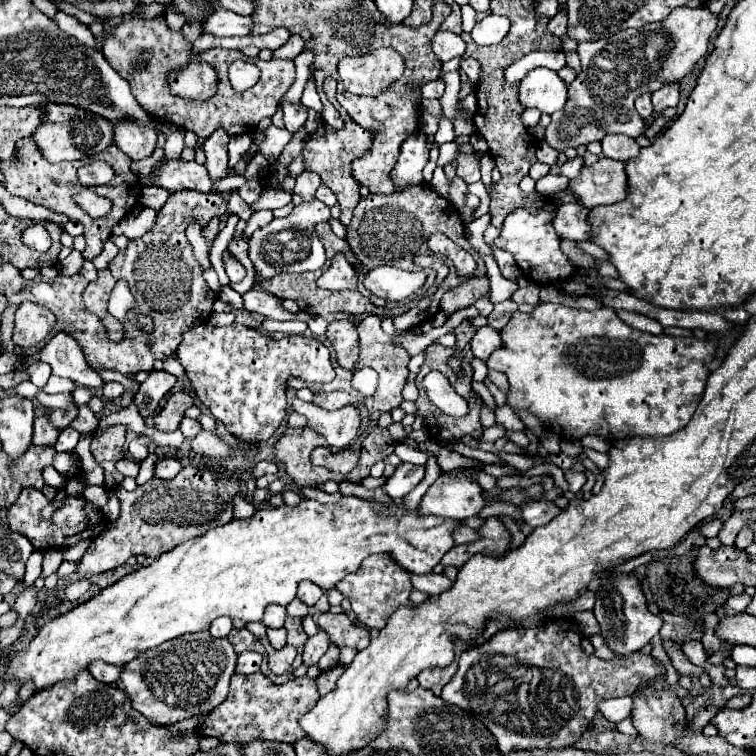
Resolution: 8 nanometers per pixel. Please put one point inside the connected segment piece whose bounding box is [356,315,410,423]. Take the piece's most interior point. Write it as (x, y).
(377, 351)

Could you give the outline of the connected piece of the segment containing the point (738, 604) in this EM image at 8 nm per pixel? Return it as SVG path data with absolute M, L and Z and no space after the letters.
M740 593L740 595L732 595L732 597L728 597L728 601L726 601L726 613L742 613L746 607L748 607L748 603L750 603L750 597L746 595L746 593Z

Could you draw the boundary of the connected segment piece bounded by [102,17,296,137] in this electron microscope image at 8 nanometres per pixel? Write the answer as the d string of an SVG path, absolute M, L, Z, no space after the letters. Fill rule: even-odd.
M158 17L154 21L142 21L142 19L124 19L116 29L102 39L102 53L106 61L112 65L114 71L118 71L124 79L130 81L130 91L148 111L148 115L154 115L156 119L162 119L166 123L178 125L186 131L194 131L198 137L208 137L216 127L224 127L228 135L240 135L254 131L261 119L272 117L279 106L276 101L284 95L282 87L290 87L294 83L294 61L282 61L282 59L272 59L272 61L262 61L254 59L254 63L262 69L262 79L248 91L236 93L226 77L228 65L236 59L242 59L240 51L230 51L230 49L206 49L206 51L194 51L190 41L184 39L182 31L170 31L166 25L164 17ZM190 57L202 59L210 63L218 71L218 93L206 103L196 103L196 101L186 101L180 97L174 97L168 89L166 75L174 67L182 67L184 63L190 63Z

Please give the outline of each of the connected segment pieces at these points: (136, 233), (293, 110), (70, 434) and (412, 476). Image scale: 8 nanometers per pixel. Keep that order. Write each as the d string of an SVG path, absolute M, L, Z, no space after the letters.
M144 207L144 211L138 217L126 215L120 223L116 223L112 233L114 235L124 235L128 239L136 239L136 237L142 237L146 231L150 231L154 221L156 221L156 211L150 209L150 207Z
M280 101L280 109L282 109L282 113L284 113L284 123L286 123L286 129L288 129L290 133L298 131L298 129L304 125L306 117L308 117L308 111L306 111L306 107L304 107L302 103Z
M72 427L62 429L60 435L58 435L58 441L56 441L54 449L56 449L56 451L66 451L66 453L70 453L70 451L74 451L78 439L80 439L80 433L78 433L76 429L72 429Z
M402 463L396 467L394 475L388 479L384 489L392 499L400 499L400 497L406 497L422 481L422 477L424 477L422 465Z

